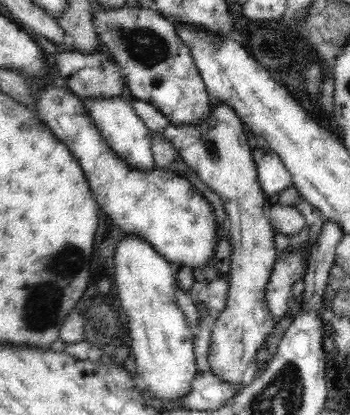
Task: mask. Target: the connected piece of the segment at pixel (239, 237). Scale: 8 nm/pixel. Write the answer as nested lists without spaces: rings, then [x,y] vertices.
[[[212,102],[212,111],[202,125],[168,125],[161,131],[161,139],[167,141],[192,167],[210,189],[222,200],[228,221],[232,244],[226,309],[212,321],[210,345],[206,355],[207,371],[230,386],[242,386],[248,382],[250,372],[262,343],[272,333],[273,319],[263,297],[267,279],[277,261],[274,232],[269,217],[264,213],[266,197],[257,180],[257,164],[252,158],[244,125],[227,105]]]

